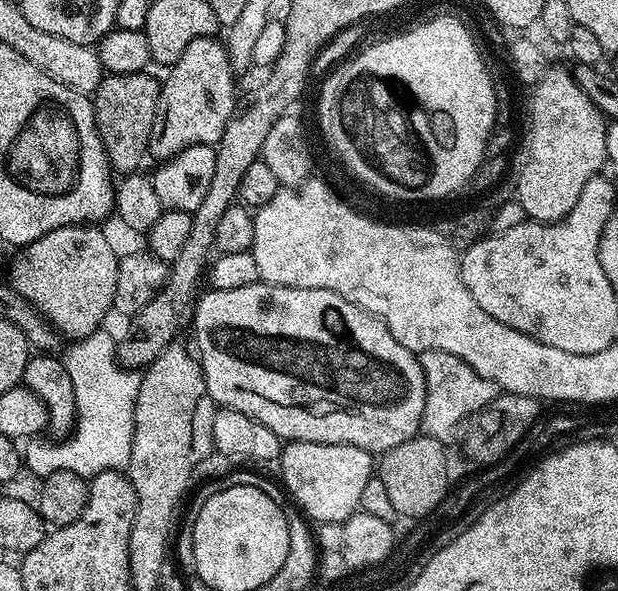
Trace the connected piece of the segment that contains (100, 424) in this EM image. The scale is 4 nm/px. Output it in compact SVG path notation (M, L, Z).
M76 407L77 421L74 430L69 436L60 441L43 441L41 439L30 440L23 449L23 461L26 468L42 479L51 473L67 471L78 473L85 478L93 478L101 472L118 471L128 468L130 461L130 441L133 439L134 431L129 431L129 407Z

